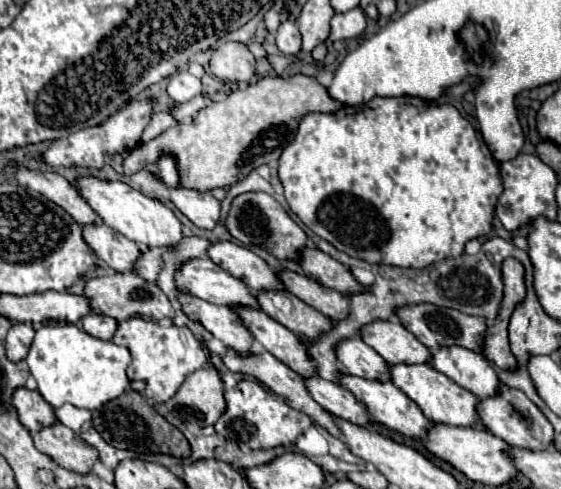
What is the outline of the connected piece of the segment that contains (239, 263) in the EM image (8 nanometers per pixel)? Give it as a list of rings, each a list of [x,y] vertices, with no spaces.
[[[212,241],[210,251],[206,251],[208,257],[222,267],[226,273],[234,275],[236,279],[244,281],[250,291],[262,291],[262,289],[282,289],[282,283],[278,283],[278,277],[274,269],[266,265],[264,259],[260,259],[250,249],[232,243],[232,241]]]

